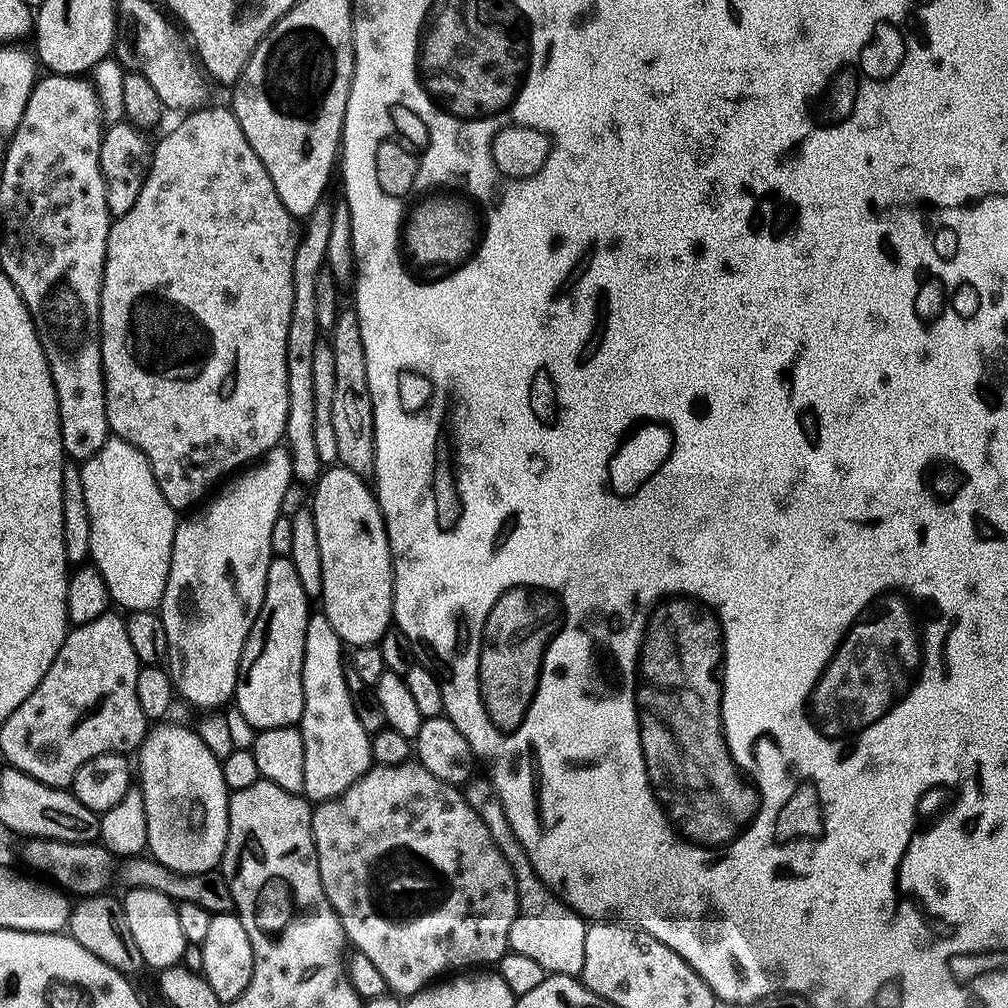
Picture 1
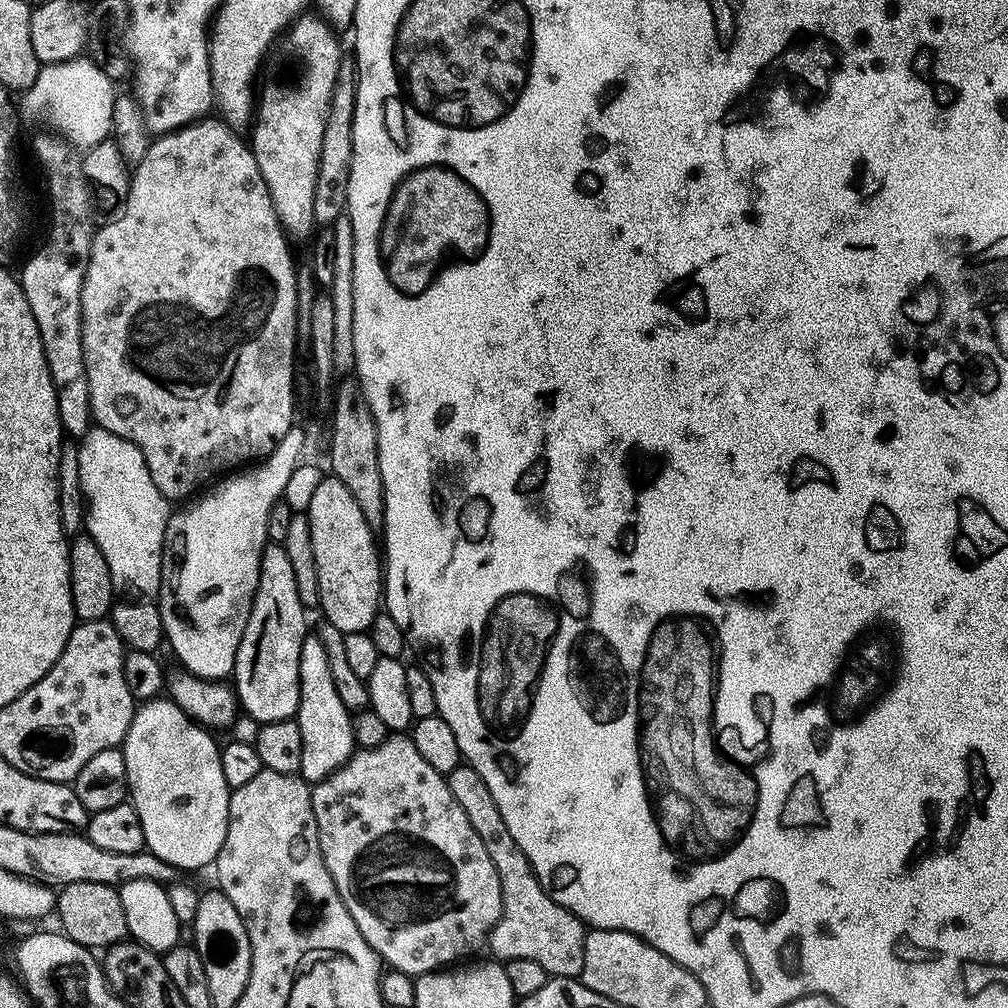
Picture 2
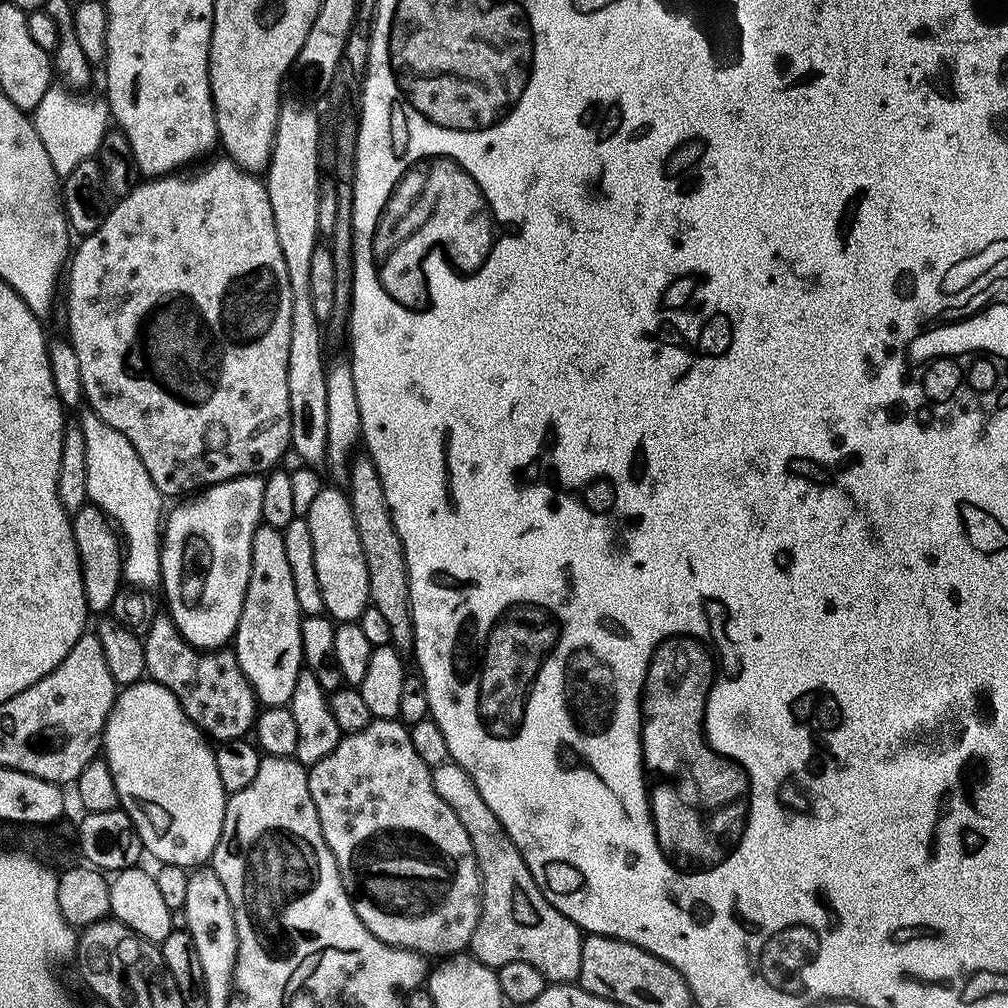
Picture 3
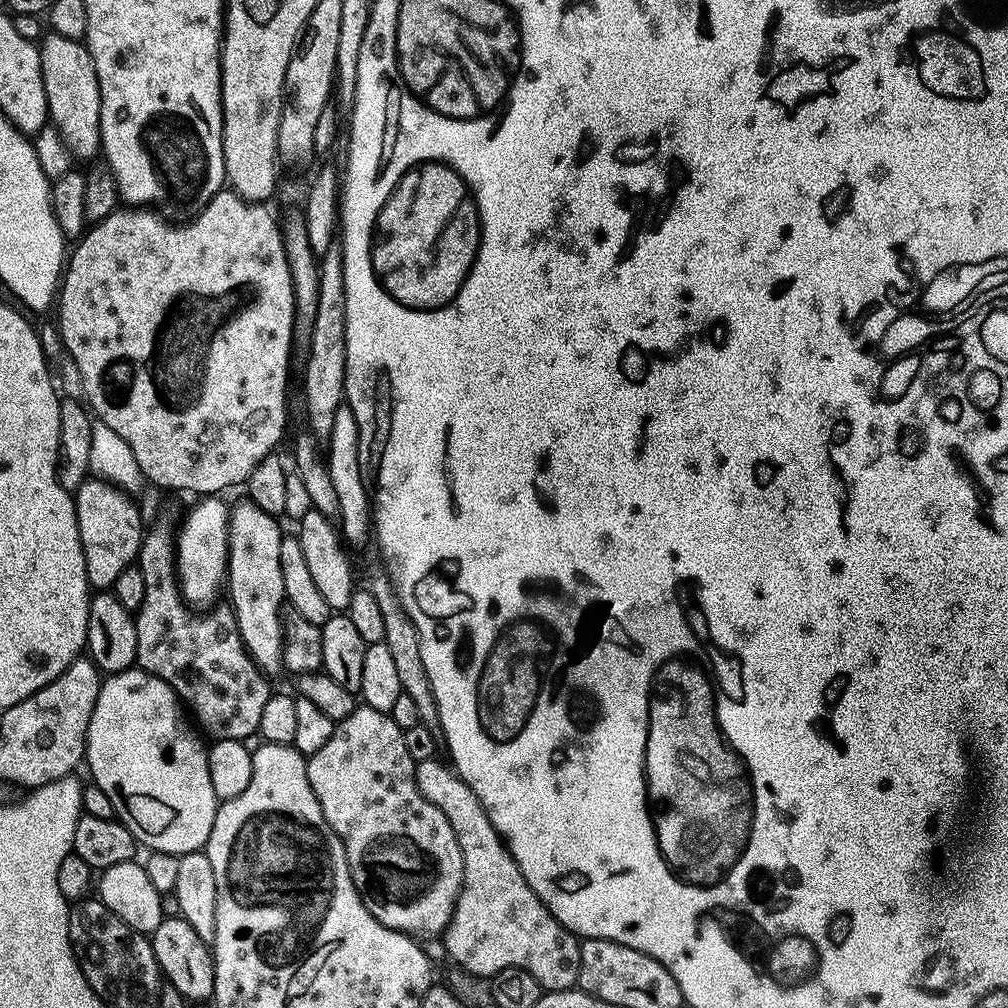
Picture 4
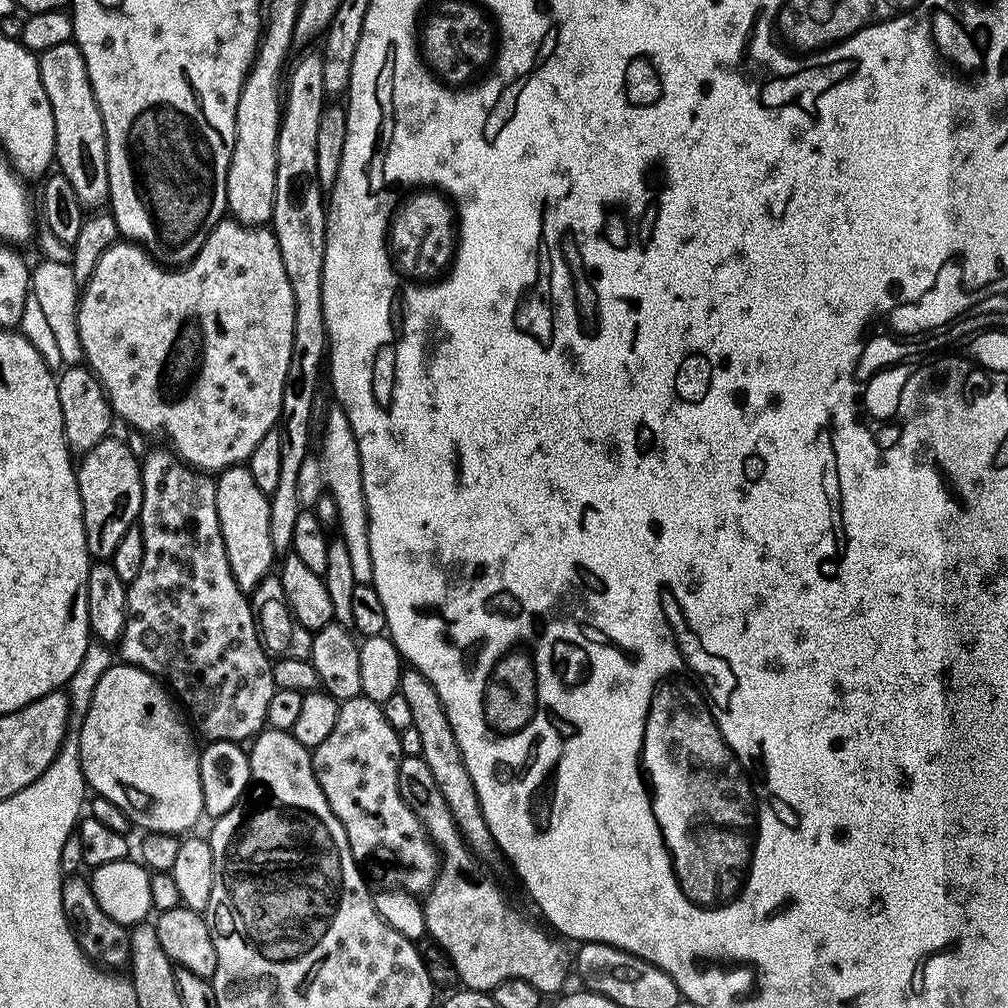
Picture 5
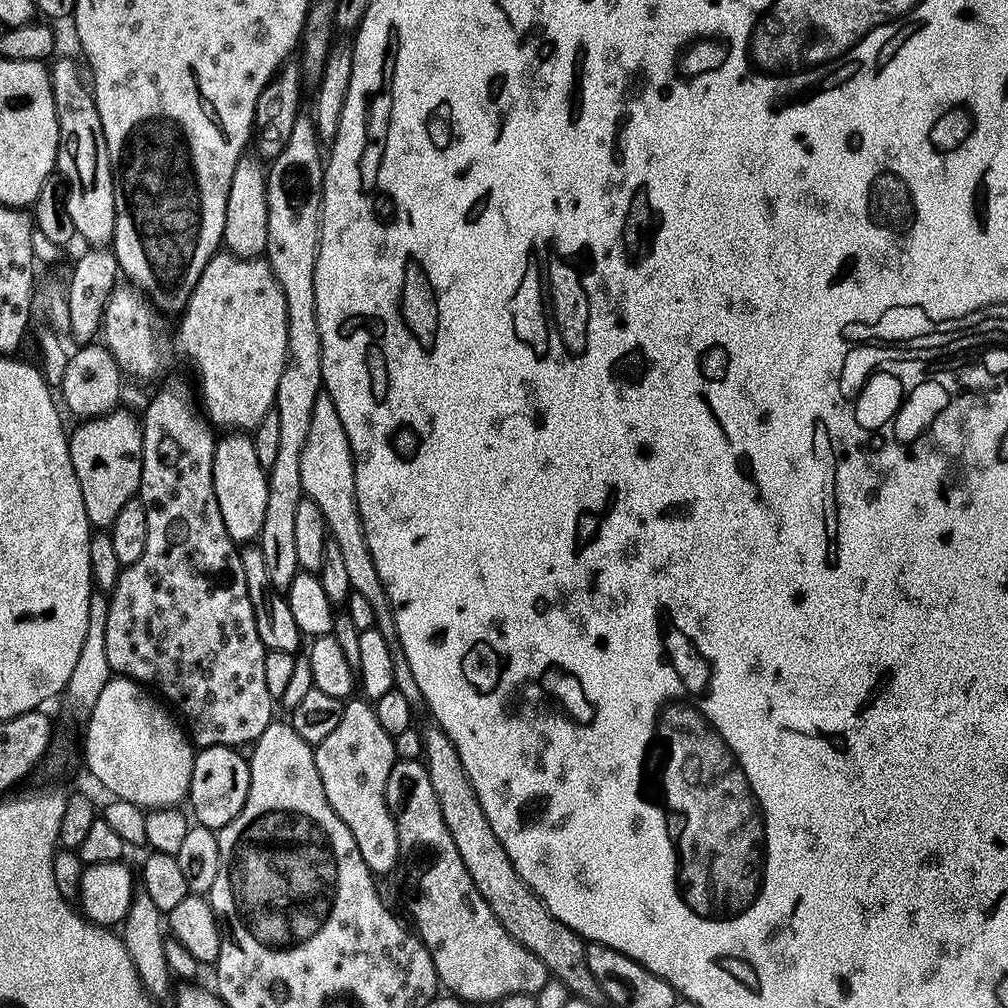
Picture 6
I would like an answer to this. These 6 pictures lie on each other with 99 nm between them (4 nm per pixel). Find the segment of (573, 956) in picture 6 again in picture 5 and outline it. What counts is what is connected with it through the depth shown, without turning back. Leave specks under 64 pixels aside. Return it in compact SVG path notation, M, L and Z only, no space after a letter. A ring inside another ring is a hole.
M408 666L400 673L400 691L402 698L410 706L412 728L418 730L422 741L422 754L420 757L430 766L430 774L434 774L434 782L442 791L446 804L454 816L455 824L463 834L469 851L479 861L492 862L500 860L502 853L494 842L490 828L486 824L485 815L482 814L481 804L478 802L477 791L470 779L470 770L466 770L466 762L462 758L462 750L458 746L458 738L454 738L454 730L450 726L450 718L446 718L446 710L442 706L442 698L438 698L438 690L430 686L430 682L419 670Z

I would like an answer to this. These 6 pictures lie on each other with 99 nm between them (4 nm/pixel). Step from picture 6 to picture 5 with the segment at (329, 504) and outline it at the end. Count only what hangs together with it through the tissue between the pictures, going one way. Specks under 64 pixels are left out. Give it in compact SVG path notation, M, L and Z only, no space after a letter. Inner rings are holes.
M332 406L328 417L324 420L324 433L320 436L320 472L328 483L327 495L332 496L337 506L338 536L345 540L356 583L371 584L370 530L366 498L362 490L362 466L358 458L358 442L352 433L350 418L339 406Z

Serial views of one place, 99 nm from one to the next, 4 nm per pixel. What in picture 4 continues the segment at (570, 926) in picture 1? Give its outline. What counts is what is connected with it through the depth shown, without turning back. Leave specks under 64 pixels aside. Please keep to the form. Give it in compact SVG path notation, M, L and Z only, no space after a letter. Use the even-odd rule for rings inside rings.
M440 758L417 760L416 781L422 798L426 798L426 802L432 802L434 806L438 806L438 810L442 810L442 814L446 814L464 852L464 887L460 889L448 931L442 936L444 948L452 955L453 962L461 964L465 968L461 969L472 978L491 978L507 968L521 968L538 978L541 989L549 992L575 989L580 978L581 941L557 922L554 914L550 914L548 907L538 898L538 894L534 894L518 862L508 852L503 836L490 822L482 802L478 802L478 794L474 794L474 790L466 786L451 763L444 761L443 764Z

